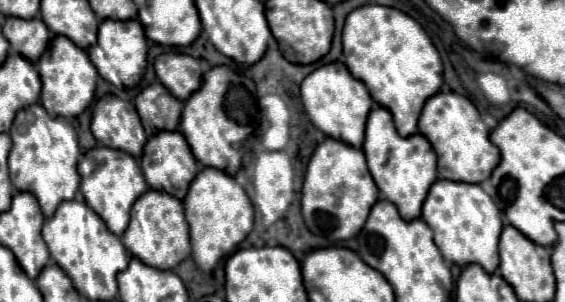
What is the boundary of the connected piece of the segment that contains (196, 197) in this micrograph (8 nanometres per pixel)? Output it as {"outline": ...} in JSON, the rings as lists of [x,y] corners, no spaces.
{"outline":[[[211,167],[199,171],[183,203],[185,219],[189,223],[193,263],[203,273],[211,273],[215,265],[223,257],[229,257],[235,251],[235,247],[249,235],[253,227],[253,205],[243,187],[235,181],[235,177],[229,177],[227,173]]]}

